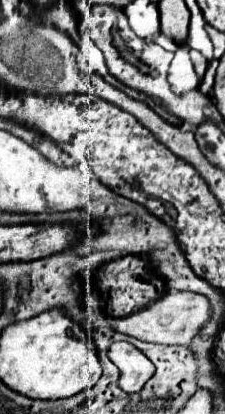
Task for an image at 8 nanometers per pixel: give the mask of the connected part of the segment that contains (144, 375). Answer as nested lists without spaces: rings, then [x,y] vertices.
[[[127,341],[111,343],[107,355],[119,369],[119,387],[125,393],[141,391],[153,375],[153,363]]]

